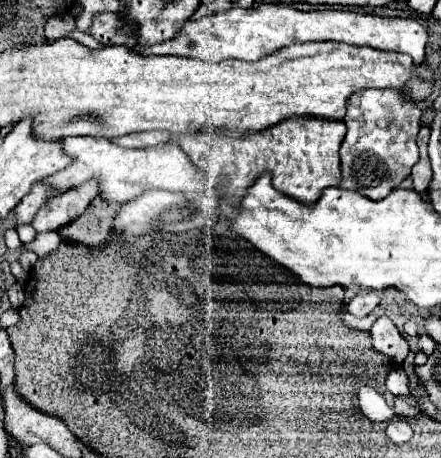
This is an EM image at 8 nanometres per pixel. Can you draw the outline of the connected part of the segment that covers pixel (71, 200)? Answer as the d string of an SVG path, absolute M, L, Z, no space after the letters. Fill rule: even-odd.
M88 181L86 185L80 185L78 189L58 195L46 205L42 205L42 209L32 221L32 227L36 231L58 231L60 227L68 225L78 215L82 215L96 195L98 195L96 181Z

